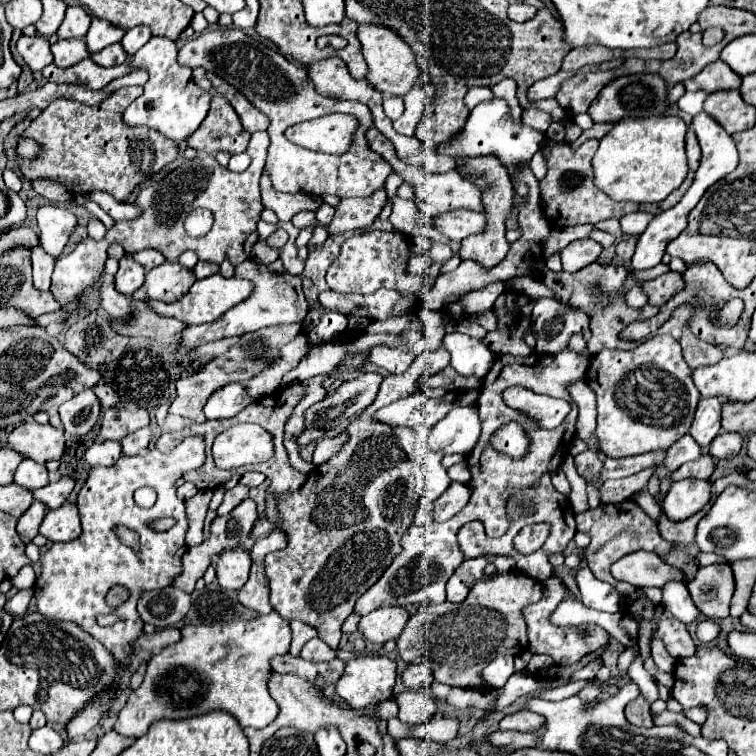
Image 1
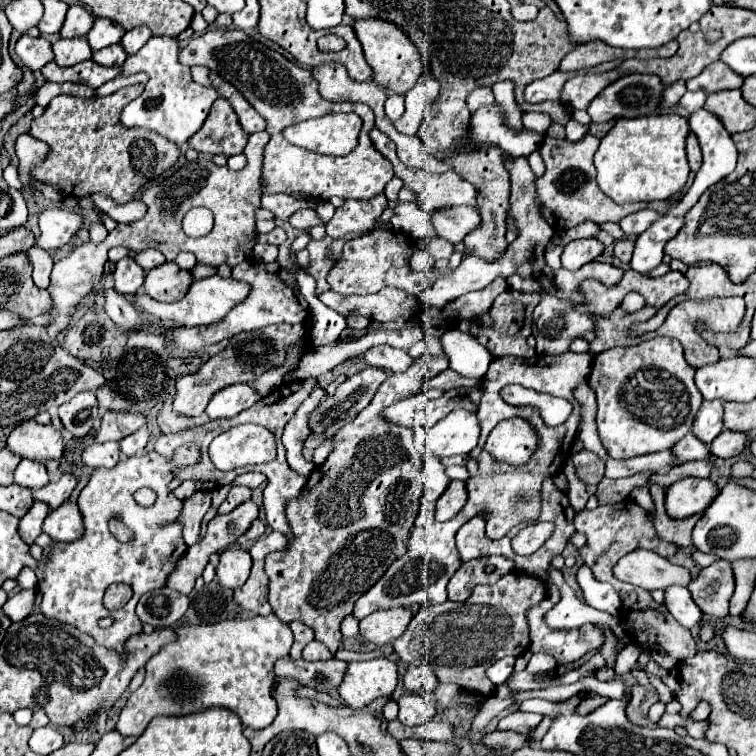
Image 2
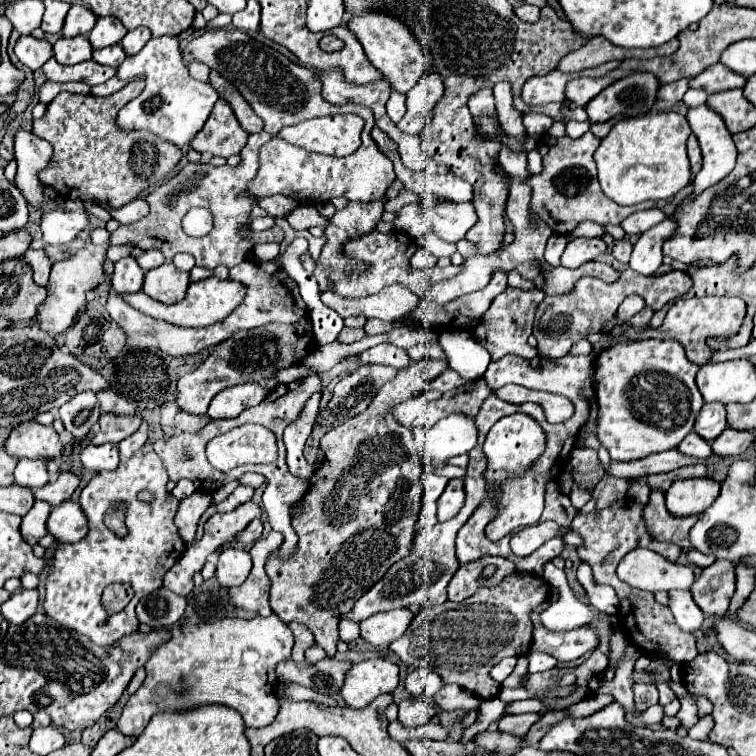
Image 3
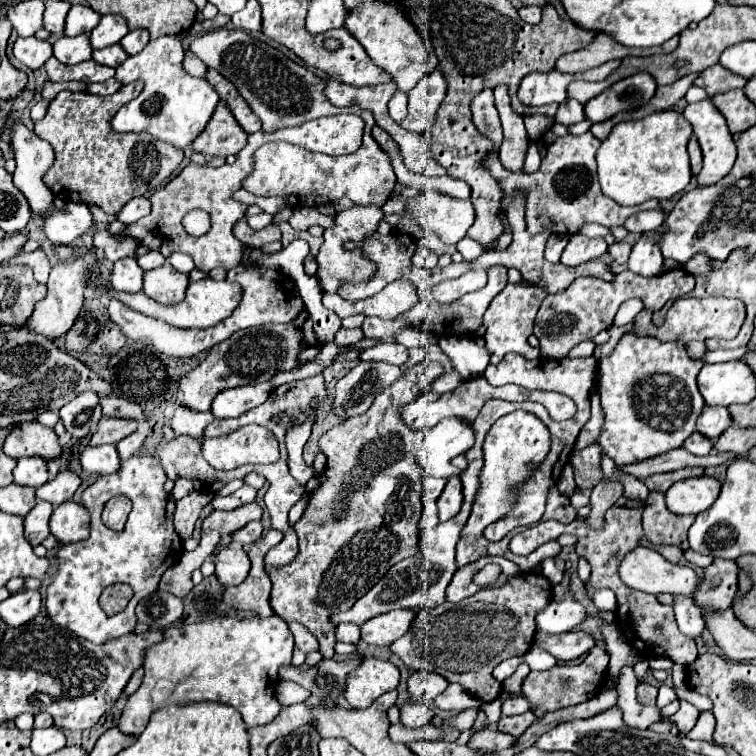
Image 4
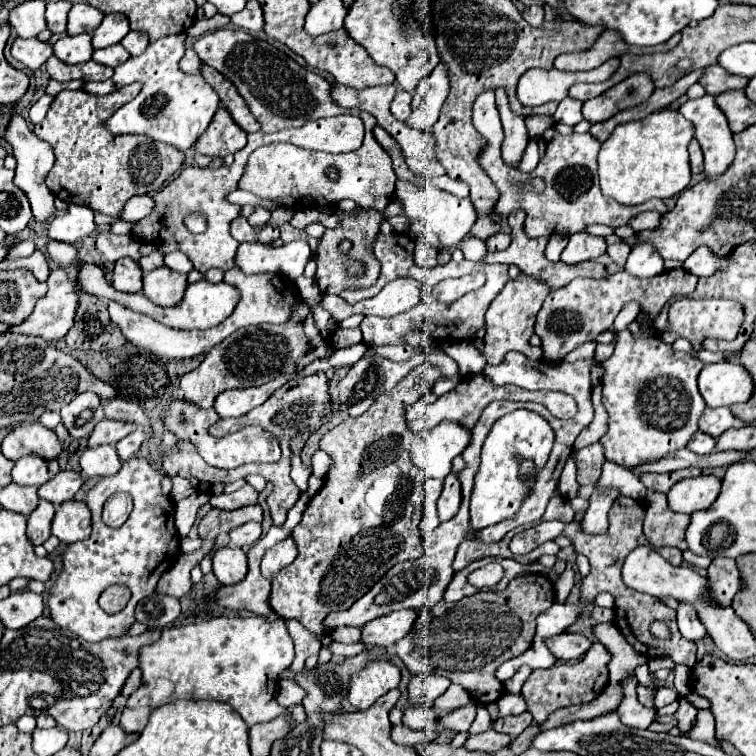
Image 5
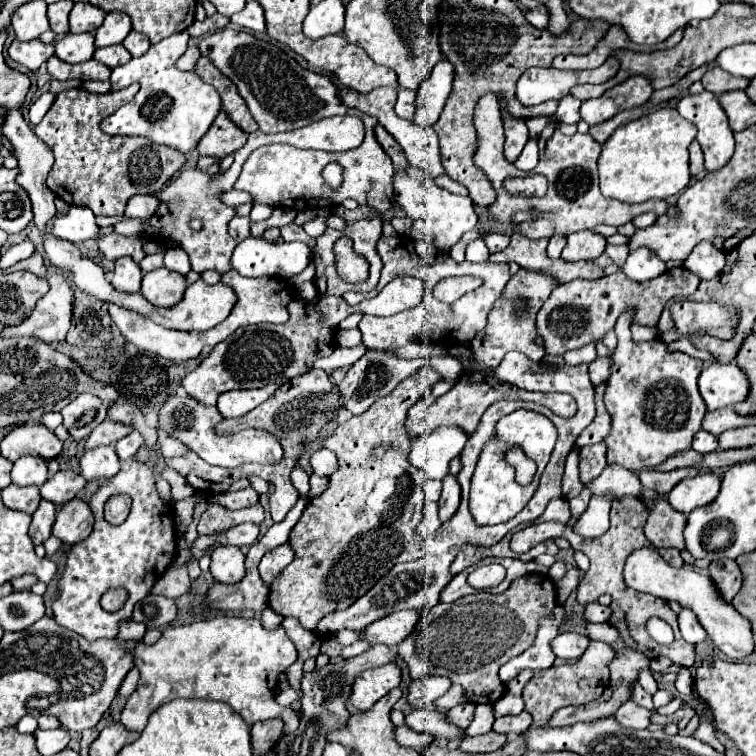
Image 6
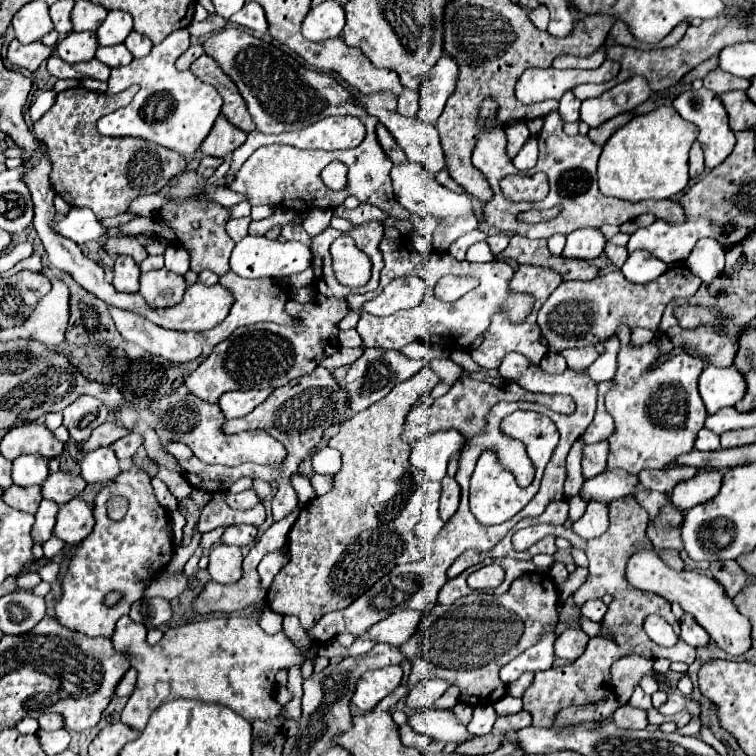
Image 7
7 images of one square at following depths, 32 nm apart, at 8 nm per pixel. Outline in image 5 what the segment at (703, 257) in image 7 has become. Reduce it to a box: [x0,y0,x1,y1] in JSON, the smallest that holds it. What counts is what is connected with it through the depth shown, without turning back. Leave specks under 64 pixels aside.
[684,246,724,278]

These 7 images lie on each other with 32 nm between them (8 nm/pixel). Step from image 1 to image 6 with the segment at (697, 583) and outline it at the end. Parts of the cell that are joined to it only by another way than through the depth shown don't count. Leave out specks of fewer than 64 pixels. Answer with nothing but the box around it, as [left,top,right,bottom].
[708,560,744,602]

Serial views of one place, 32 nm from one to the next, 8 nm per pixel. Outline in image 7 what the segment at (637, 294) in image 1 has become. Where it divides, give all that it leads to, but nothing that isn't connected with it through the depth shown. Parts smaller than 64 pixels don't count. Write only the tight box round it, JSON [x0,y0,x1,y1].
[606,326,708,474]

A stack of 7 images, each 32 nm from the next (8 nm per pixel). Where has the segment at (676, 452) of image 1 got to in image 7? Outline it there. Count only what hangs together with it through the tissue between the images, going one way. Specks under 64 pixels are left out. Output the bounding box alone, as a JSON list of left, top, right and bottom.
[696,428,720,450]

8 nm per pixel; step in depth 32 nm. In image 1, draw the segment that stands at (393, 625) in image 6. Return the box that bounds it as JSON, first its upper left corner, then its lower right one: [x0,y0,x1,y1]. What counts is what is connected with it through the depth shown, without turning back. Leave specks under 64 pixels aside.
[358,606,410,646]

